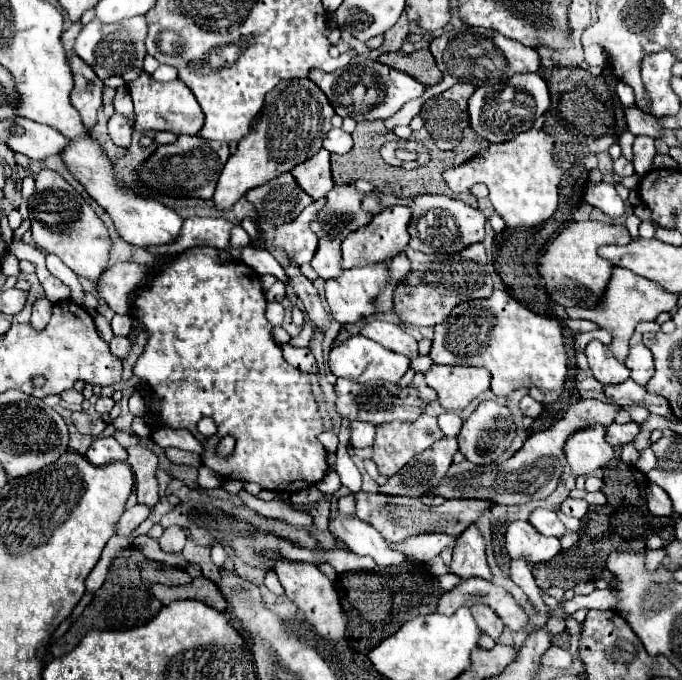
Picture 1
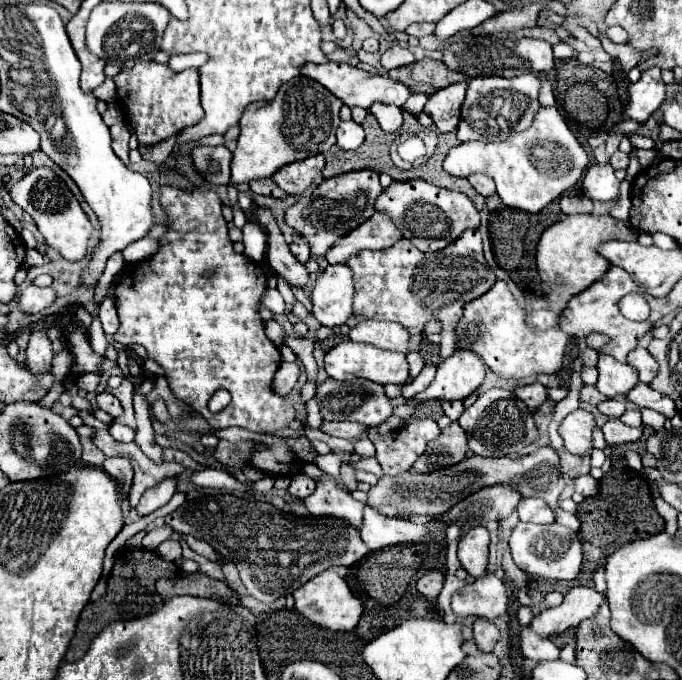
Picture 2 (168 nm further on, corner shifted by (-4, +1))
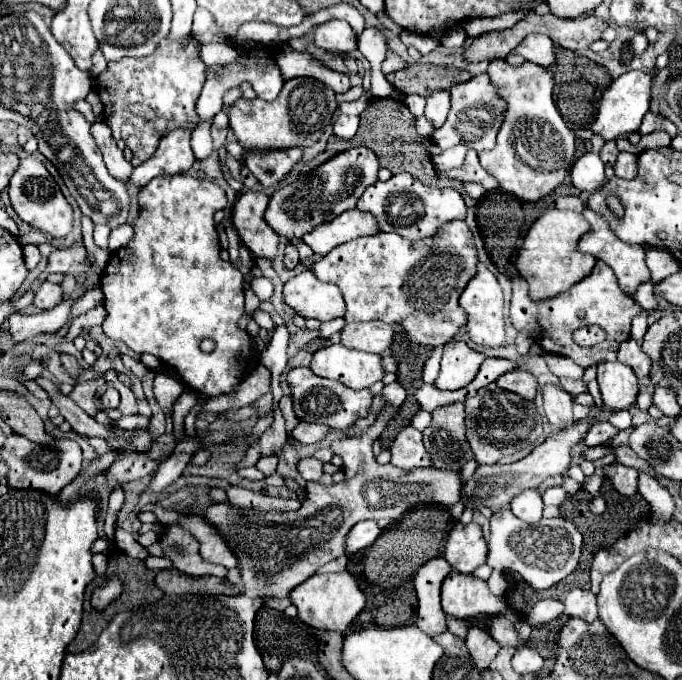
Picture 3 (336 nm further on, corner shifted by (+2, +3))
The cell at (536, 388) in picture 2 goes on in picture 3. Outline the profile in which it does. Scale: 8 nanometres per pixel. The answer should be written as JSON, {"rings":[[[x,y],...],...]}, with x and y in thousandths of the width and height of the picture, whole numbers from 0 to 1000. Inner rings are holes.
{"rings":[[[754,543],[754,546],[733,551],[727,557],[727,566],[742,572],[742,575],[751,575],[751,578],[762,581],[765,587],[774,587],[774,590],[783,590],[786,575],[789,575],[786,554],[768,543]]]}

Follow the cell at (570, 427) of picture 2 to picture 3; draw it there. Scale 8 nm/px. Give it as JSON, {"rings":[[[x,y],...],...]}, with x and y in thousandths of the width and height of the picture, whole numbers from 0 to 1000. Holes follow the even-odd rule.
{"rings":[[[801,566],[795,578],[798,578],[798,607],[806,625],[812,625],[818,634],[824,634],[827,628],[839,628],[839,622],[845,622],[839,613],[839,581],[812,566]]]}

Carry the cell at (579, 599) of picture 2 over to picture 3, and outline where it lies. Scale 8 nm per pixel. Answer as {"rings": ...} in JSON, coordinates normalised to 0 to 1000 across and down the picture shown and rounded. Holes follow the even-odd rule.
{"rings":[[[839,866],[827,887],[827,904],[830,907],[850,907],[862,916],[877,910],[877,899],[874,899],[874,875],[856,866]]]}

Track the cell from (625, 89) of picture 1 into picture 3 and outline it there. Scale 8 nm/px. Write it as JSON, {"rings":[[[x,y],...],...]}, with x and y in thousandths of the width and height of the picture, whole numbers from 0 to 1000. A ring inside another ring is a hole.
{"rings":[[[944,49],[933,50],[924,60],[924,69],[931,82],[943,79],[950,66],[952,60]]]}

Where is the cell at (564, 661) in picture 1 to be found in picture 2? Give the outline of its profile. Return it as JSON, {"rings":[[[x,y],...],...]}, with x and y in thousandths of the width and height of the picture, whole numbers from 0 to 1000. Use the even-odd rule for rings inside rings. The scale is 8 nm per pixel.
{"rings":[[[762,922],[762,957],[768,966],[780,972],[804,972],[818,969],[821,954],[806,943],[780,928],[780,922]]]}

